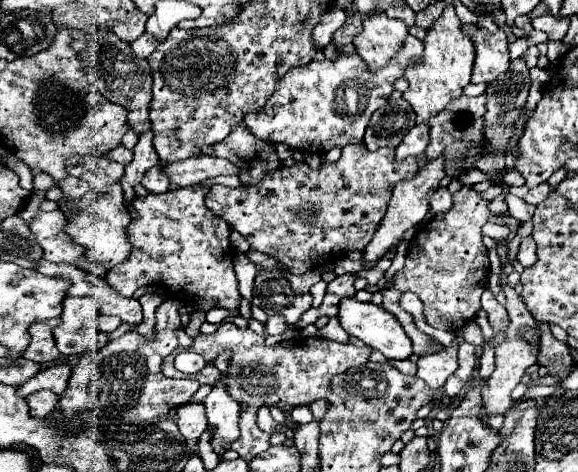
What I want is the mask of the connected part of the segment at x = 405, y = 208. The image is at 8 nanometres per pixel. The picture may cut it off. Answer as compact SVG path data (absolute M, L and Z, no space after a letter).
M436 159L436 161L430 161L426 163L416 177L408 179L408 181L400 181L396 187L394 187L394 195L388 203L388 211L380 223L380 227L376 229L372 241L368 243L368 247L364 249L362 253L362 265L366 265L368 269L374 269L378 265L378 261L390 251L394 249L394 245L398 245L402 239L404 239L404 233L416 225L422 223L422 219L426 217L430 205L428 205L428 199L432 197L432 193L438 189L438 183L442 181L444 177L444 159Z

